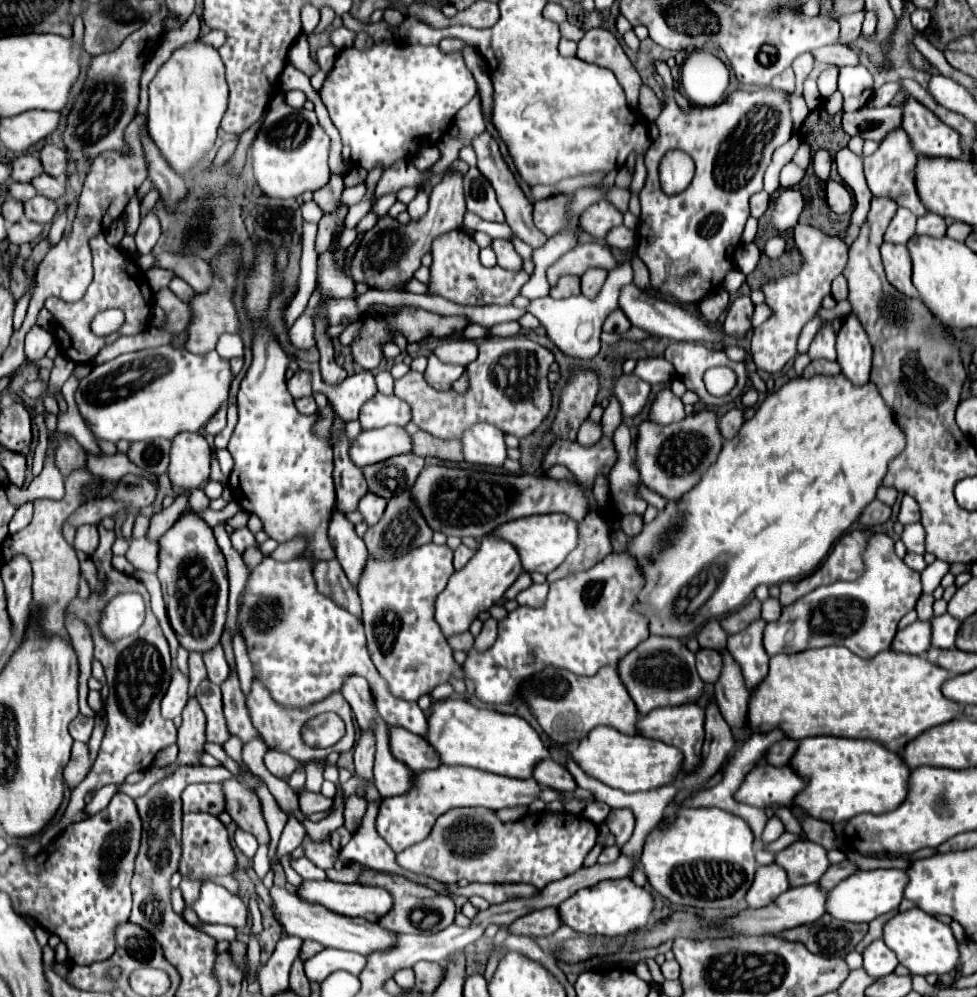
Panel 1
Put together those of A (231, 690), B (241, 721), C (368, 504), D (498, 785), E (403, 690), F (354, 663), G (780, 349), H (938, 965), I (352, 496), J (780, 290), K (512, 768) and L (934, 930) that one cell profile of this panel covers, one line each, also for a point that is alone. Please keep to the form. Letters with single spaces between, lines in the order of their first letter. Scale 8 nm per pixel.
A B
C
D
E
F
G J
H L
I
K

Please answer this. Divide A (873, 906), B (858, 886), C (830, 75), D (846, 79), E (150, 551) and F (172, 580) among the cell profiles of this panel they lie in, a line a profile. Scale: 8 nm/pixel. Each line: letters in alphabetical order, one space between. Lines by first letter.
A B
C
D
E
F

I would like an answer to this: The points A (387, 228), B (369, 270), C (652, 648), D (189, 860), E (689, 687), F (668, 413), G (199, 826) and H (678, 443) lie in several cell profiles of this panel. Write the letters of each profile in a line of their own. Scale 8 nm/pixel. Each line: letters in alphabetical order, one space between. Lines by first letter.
A B
C E
D G
F
H

